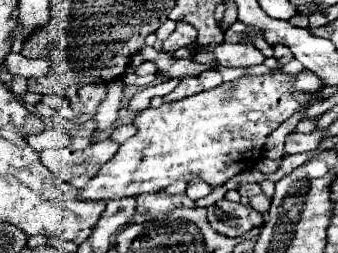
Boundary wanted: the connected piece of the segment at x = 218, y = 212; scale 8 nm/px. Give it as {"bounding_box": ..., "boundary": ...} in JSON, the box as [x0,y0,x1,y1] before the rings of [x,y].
{"bounding_box":[208,199,264,237],"boundary":[[[226,199],[208,207],[208,223],[214,231],[226,237],[242,237],[264,223],[264,215],[244,203],[230,203]]]}

